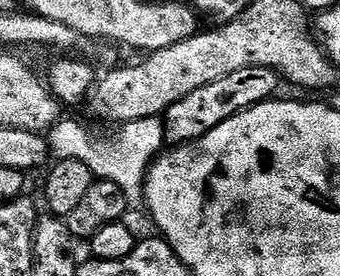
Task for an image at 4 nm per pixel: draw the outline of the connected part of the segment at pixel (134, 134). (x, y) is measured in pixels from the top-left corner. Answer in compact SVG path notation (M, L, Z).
M66 118L51 127L50 150L57 159L72 158L86 164L95 179L118 184L129 195L141 195L147 183L147 172L165 147L164 123L160 118L143 118L127 122L120 129L118 142L114 145L108 139L98 138L82 125Z

